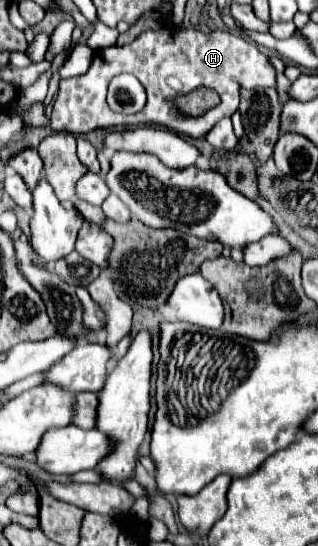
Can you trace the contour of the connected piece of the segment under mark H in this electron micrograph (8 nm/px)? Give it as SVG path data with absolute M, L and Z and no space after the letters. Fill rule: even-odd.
M166 25L162 31L144 31L136 41L128 45L112 45L96 51L88 73L60 81L58 97L52 105L50 127L52 131L84 135L96 127L160 125L166 129L174 129L180 135L202 139L222 117L230 117L236 111L240 87L254 89L274 85L276 71L270 65L268 55L264 55L260 49L256 49L242 37L224 31L214 31L206 35L196 29L174 29ZM118 73L134 75L146 89L148 101L144 109L136 115L118 115L112 113L106 105L106 87L110 79ZM198 87L214 89L220 95L220 105L210 109L206 115L186 117L168 103L168 97L186 95Z

